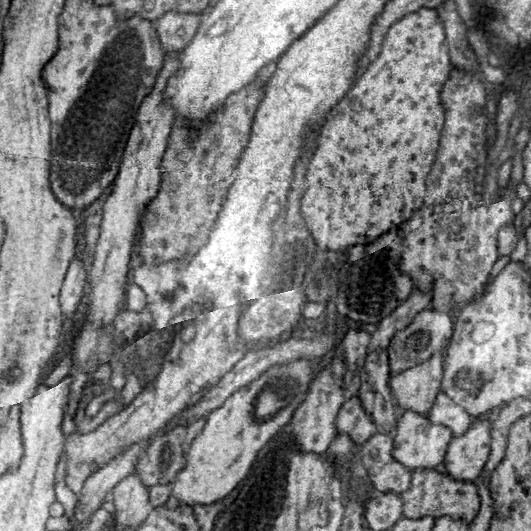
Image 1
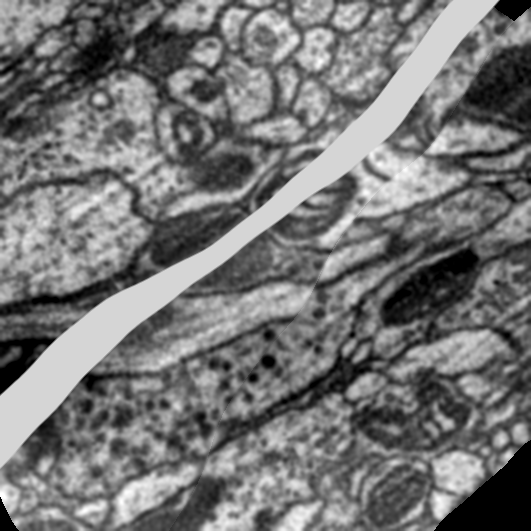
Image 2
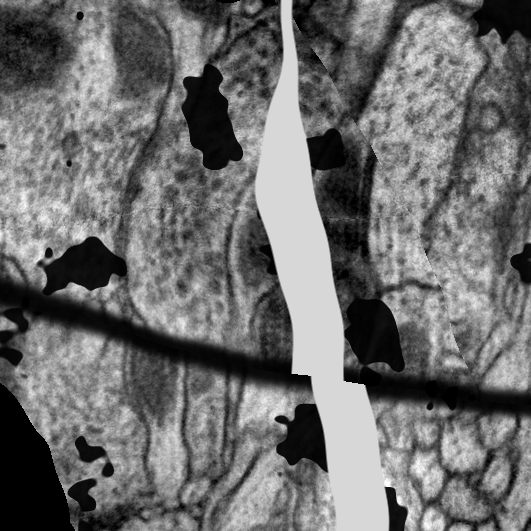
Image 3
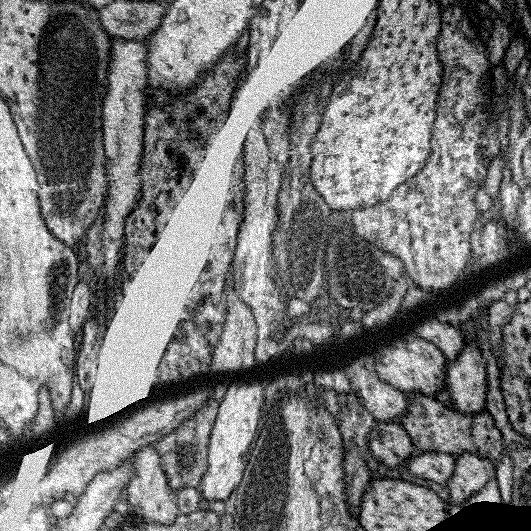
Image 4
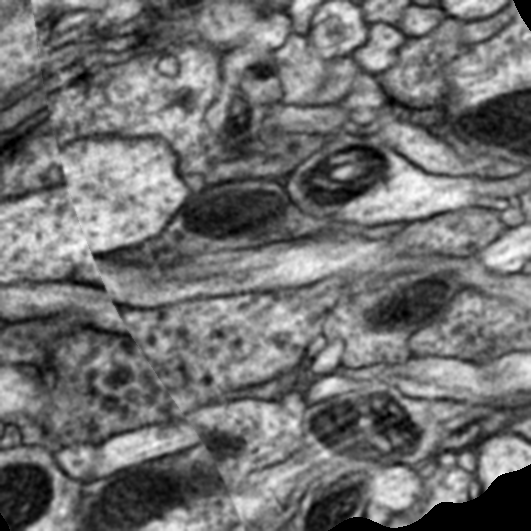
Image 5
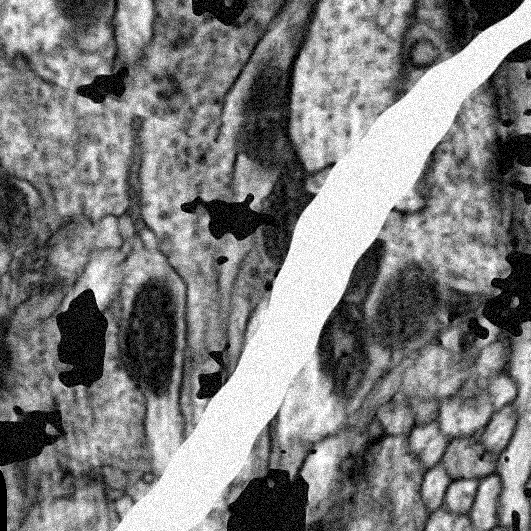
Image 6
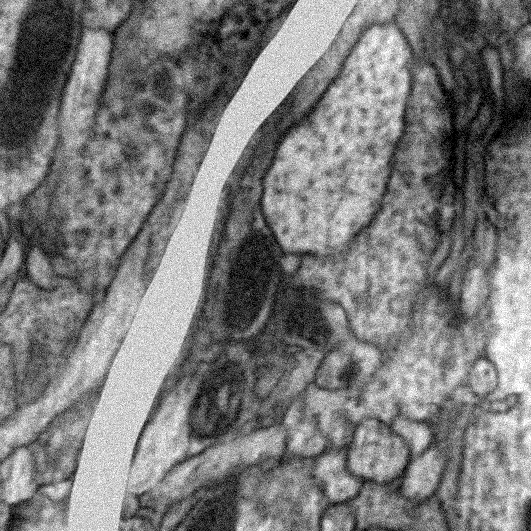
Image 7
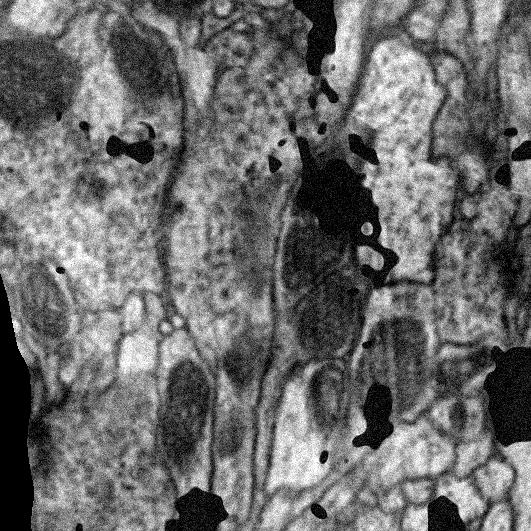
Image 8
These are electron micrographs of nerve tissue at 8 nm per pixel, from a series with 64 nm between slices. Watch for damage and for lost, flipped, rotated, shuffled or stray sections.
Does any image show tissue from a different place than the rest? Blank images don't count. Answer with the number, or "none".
none

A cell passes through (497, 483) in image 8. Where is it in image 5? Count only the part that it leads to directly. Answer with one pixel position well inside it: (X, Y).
(302, 4)

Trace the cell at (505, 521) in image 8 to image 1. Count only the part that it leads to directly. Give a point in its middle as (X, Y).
(467, 456)

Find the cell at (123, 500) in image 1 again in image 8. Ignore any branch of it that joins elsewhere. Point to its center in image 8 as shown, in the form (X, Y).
(185, 438)

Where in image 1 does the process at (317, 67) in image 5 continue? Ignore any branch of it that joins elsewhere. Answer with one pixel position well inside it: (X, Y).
(415, 391)

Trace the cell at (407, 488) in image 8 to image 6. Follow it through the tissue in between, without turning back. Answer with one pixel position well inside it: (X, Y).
(427, 410)

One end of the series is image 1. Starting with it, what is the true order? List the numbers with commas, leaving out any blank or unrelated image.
1, 4, 7, 5, 2, 6, 3, 8

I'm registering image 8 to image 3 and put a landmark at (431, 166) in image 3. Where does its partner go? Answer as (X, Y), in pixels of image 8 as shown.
(434, 203)

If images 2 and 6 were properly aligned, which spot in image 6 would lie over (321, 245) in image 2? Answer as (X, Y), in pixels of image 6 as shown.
(261, 310)

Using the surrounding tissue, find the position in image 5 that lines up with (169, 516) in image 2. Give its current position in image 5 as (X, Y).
(145, 478)

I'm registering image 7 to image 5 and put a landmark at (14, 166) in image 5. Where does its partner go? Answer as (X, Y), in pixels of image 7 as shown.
(432, 127)

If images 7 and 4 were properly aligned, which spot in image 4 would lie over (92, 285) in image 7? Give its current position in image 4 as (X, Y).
(205, 323)

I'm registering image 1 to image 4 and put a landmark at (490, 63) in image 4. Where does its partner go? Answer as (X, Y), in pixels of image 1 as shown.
(492, 126)

